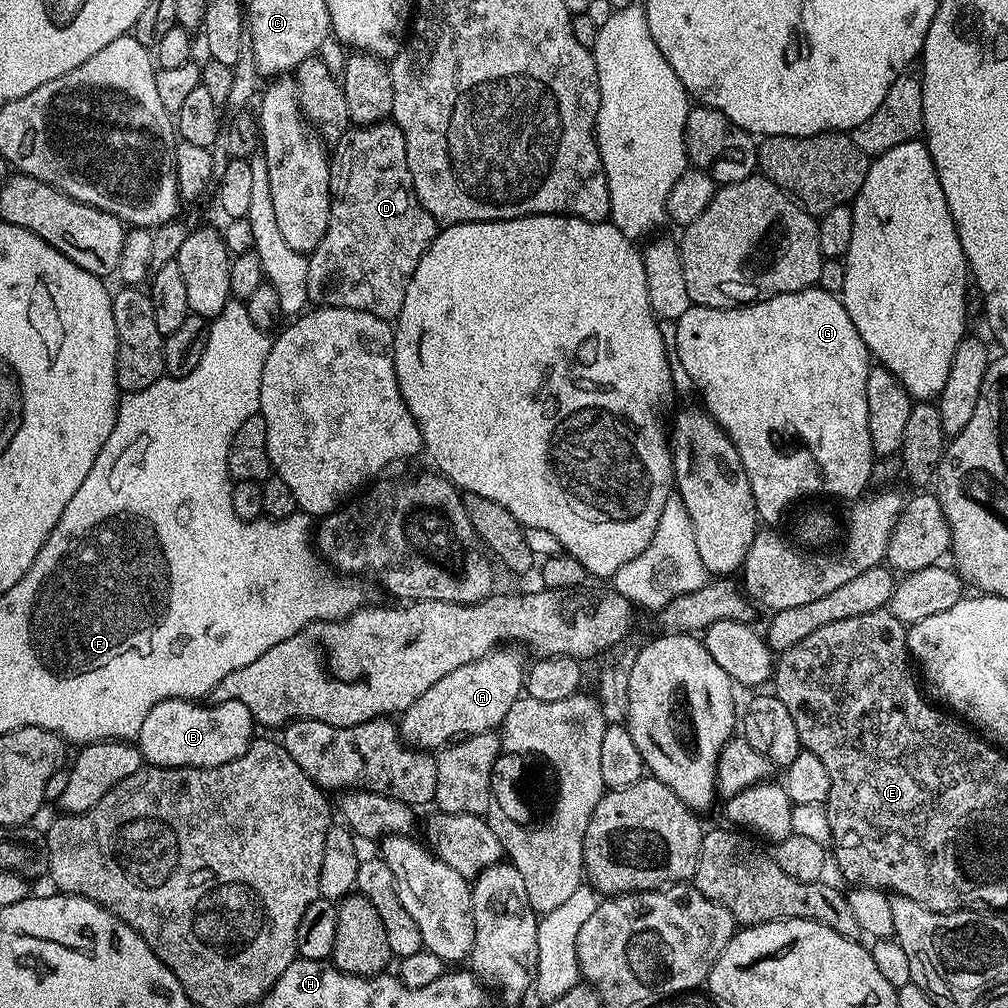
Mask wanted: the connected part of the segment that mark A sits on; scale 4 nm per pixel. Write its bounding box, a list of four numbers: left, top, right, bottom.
[398,646,526,750]

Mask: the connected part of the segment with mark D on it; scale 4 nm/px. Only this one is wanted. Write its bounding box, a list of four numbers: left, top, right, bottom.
[307,122,438,321]

